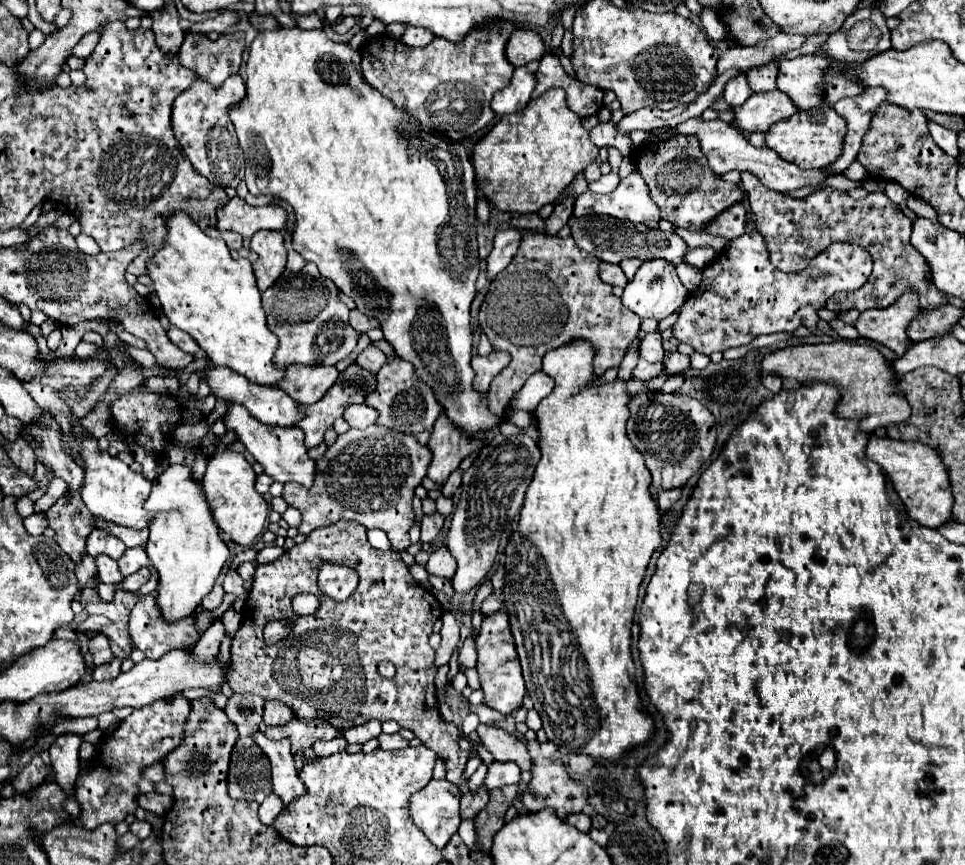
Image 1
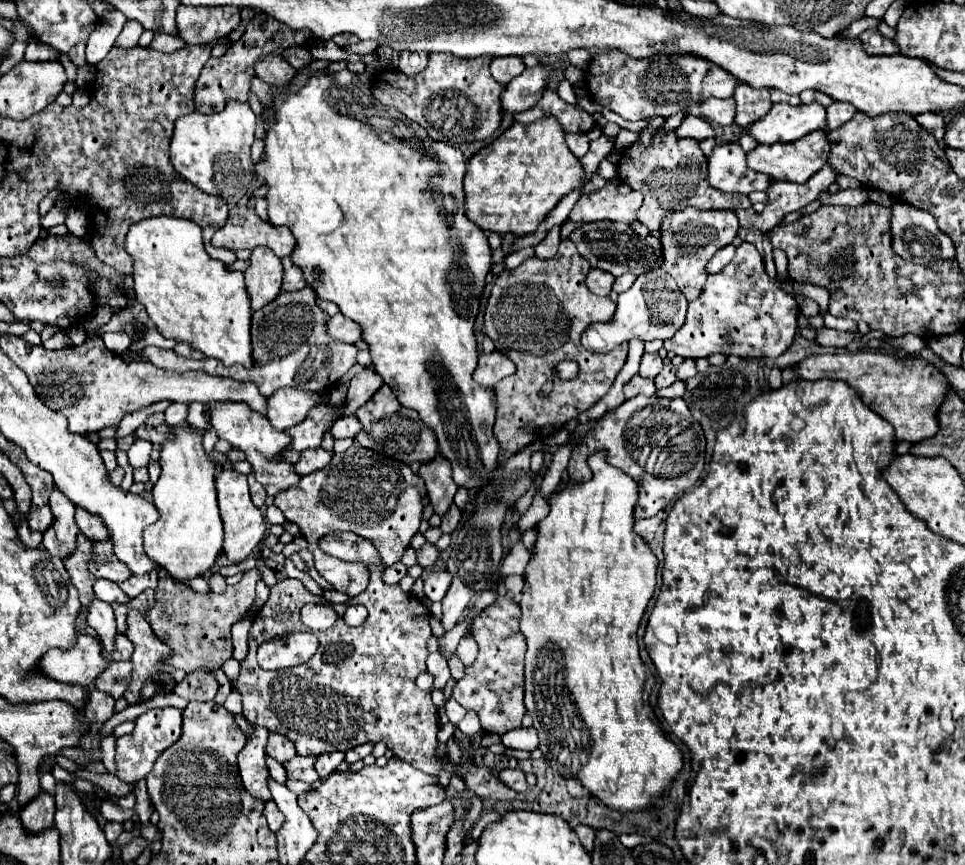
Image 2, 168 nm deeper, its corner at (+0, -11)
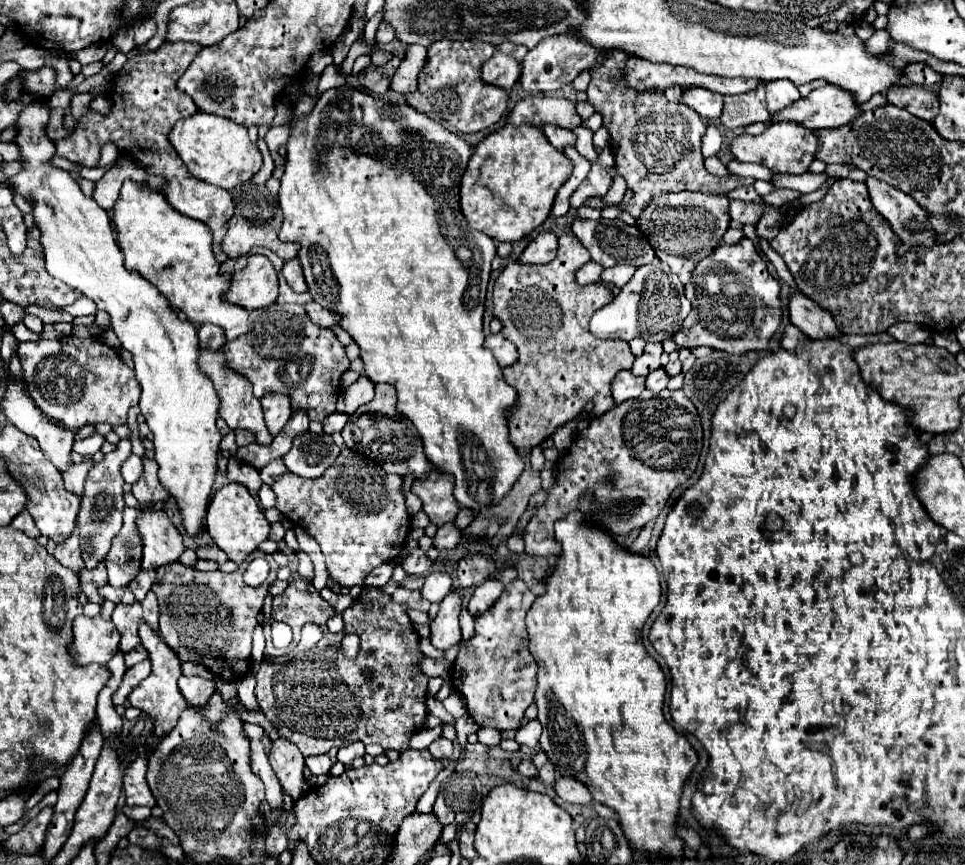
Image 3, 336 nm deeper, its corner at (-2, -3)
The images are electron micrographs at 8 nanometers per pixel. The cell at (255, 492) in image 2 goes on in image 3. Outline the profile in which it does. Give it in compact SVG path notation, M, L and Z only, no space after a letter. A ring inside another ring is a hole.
M231 455L231 457L229 457L229 465L227 465L227 479L229 479L229 481L243 483L243 485L249 489L249 493L251 493L253 497L257 495L259 487L263 485L263 483L261 483L261 479L259 479L259 471L257 471L257 469L253 469L253 467L249 467L247 463L239 463L239 461L235 459L235 455Z

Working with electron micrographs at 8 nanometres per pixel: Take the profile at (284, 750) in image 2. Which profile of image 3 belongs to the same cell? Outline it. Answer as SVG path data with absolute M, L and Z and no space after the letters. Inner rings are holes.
M279 737L271 741L269 763L279 777L283 791L287 791L293 799L299 799L307 791L307 783L303 781L305 757L293 743Z

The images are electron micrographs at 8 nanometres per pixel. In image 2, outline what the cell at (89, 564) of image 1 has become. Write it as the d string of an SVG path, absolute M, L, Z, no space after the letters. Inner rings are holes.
M93 599L91 605L87 607L89 615L87 615L87 625L93 627L97 631L97 635L101 637L101 643L105 647L105 657L109 661L113 661L113 651L115 651L115 617L113 617L113 609L111 605Z

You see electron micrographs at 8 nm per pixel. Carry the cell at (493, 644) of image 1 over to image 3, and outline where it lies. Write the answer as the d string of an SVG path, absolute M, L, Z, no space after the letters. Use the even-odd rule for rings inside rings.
M521 579L505 585L501 597L479 617L475 617L475 637L461 643L453 665L451 681L465 699L469 715L479 727L519 729L523 711L533 703L537 685L537 663L529 651L529 633L525 613L533 605L535 595Z

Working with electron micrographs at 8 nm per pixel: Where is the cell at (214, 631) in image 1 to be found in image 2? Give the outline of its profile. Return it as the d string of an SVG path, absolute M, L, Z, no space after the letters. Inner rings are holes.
M207 669L189 673L181 683L175 685L173 693L187 701L213 701L217 693L217 681Z

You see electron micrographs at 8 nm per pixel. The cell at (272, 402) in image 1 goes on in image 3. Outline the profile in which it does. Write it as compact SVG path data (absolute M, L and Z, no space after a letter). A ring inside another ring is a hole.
M69 335L63 339L19 343L19 361L33 401L45 415L61 419L69 429L81 429L89 423L125 425L129 409L139 403L141 387L133 369L129 369L119 359L117 351L101 339L79 339Z

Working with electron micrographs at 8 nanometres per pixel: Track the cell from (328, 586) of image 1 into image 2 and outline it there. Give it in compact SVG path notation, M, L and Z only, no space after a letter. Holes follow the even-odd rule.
M349 447L345 453L335 453L323 471L305 475L299 485L275 495L275 505L283 511L287 521L299 527L321 577L337 591L355 597L369 585L368 569L360 562L345 562L324 553L319 549L319 539L331 531L351 531L367 539L379 551L383 567L389 567L401 561L401 555L419 531L423 493L425 485L419 475L413 475L409 465L363 447Z

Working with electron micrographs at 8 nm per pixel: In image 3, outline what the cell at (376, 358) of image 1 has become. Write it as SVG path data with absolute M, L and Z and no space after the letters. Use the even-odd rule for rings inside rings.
M361 375L353 385L343 389L341 397L337 399L337 411L353 415L353 411L357 411L357 407L361 407L363 403L369 403L373 399L373 389L375 389L375 383L369 377Z

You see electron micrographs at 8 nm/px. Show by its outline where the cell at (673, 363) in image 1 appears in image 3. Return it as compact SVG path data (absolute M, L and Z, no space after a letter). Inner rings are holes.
M659 367L657 371L647 375L647 389L653 391L653 393L663 391L667 387L667 383L669 383L669 375L667 375L667 371L663 367Z

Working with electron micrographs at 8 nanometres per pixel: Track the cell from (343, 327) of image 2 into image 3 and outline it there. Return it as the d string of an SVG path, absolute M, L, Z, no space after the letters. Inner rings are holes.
M315 301L307 303L305 309L307 309L311 321L313 321L315 325L319 325L319 327L337 327L337 325L341 323L341 317L343 317L343 315L337 313L337 311L327 311L325 307L321 307L321 305L315 303Z

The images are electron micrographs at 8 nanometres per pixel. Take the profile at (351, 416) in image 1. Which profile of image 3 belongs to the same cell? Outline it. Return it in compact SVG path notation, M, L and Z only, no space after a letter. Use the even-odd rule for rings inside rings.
M335 411L333 415L329 415L329 417L323 421L323 429L325 429L325 433L331 435L331 433L335 433L335 431L341 431L347 421L349 421L349 415Z

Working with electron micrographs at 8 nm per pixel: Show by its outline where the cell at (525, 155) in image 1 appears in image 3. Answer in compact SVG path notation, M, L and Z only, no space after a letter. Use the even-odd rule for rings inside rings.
M507 123L505 127L487 135L475 147L461 179L461 211L467 217L469 227L483 231L497 241L519 241L547 219L555 193L565 183L565 179L569 179L571 171L573 163L565 157L563 151L557 151L549 143L539 125L513 127Z

